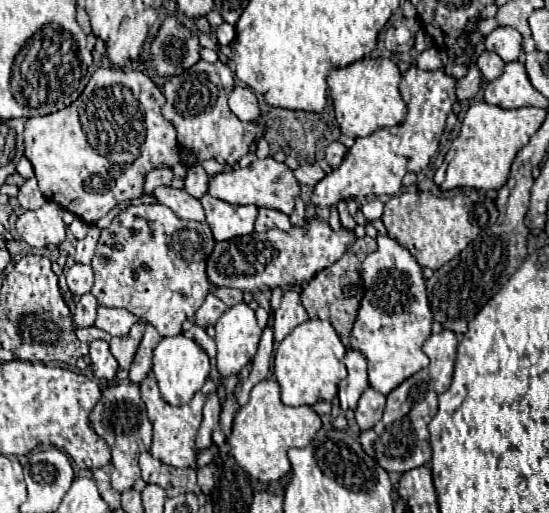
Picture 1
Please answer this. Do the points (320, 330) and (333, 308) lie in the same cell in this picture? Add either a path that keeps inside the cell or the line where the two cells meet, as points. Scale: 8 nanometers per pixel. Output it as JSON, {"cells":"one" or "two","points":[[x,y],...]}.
{"cells":"two","points":[[308,319],[330,322],[335,332],[339,335],[341,342],[348,347]]}

